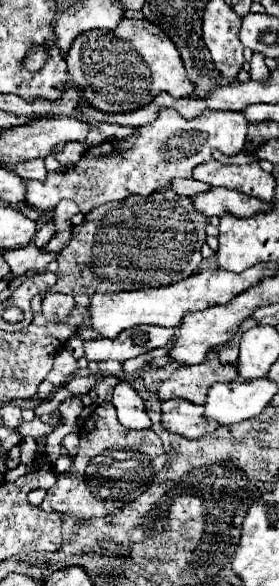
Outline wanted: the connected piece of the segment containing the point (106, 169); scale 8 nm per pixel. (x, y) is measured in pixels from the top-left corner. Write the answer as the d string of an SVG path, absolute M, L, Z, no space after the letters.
M162 108L158 118L134 134L120 140L120 148L112 142L104 142L92 148L74 166L62 166L58 172L48 172L44 182L24 180L26 204L34 210L54 210L60 200L74 200L80 212L86 216L92 208L104 202L120 200L130 194L152 194L156 190L170 188L174 178L190 178L192 168L214 160L212 150L220 150L224 156L236 156L244 148L248 120L242 112L218 112L204 110L196 120L184 120L178 112Z

